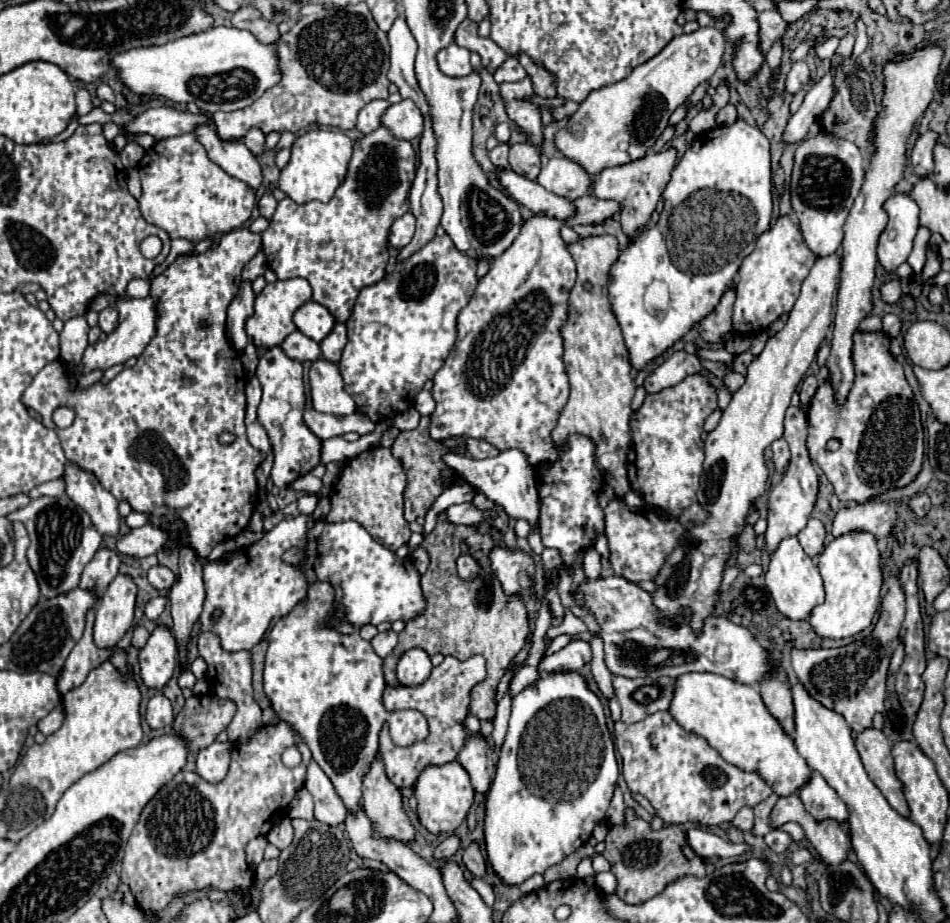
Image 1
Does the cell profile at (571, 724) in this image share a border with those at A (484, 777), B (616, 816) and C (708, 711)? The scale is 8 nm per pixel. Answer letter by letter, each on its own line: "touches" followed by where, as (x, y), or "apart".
A: touches (493, 776)
B: touches (609, 804)
C: apart

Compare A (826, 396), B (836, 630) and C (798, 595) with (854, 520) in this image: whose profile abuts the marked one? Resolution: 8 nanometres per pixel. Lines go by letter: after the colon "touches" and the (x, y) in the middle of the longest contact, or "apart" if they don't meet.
A: touches (858, 502)
B: touches (861, 530)
C: apart

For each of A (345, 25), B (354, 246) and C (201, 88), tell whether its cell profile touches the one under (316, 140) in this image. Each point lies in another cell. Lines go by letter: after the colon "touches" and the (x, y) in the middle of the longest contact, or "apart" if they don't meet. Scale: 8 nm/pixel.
A: touches (333, 128)
B: touches (336, 189)
C: apart

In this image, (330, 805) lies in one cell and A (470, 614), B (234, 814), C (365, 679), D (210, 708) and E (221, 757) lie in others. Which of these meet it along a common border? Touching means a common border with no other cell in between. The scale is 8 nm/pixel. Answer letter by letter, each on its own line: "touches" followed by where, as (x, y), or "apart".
A: apart
B: touches (305, 772)
C: touches (332, 784)
D: apart
E: apart

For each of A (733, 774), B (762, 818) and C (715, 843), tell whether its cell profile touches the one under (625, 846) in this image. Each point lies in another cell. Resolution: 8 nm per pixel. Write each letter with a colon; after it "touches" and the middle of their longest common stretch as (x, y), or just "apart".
A: touches (673, 824)
B: apart
C: touches (691, 847)

